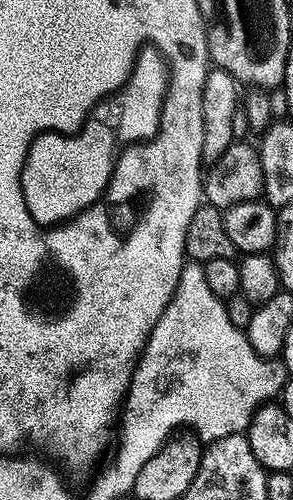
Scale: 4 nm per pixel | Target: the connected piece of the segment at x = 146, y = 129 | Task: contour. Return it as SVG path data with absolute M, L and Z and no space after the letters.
M143 46L138 49L138 57L134 59L134 68L126 83L100 101L97 108L90 113L90 119L81 128L73 134L44 132L34 139L22 171L24 202L28 202L28 214L32 214L34 221L43 226L64 224L99 200L110 184L110 176L123 148L129 148L131 144L149 142L157 135L162 124L162 108L165 106L166 88L169 85L170 70L165 56L159 48Z

